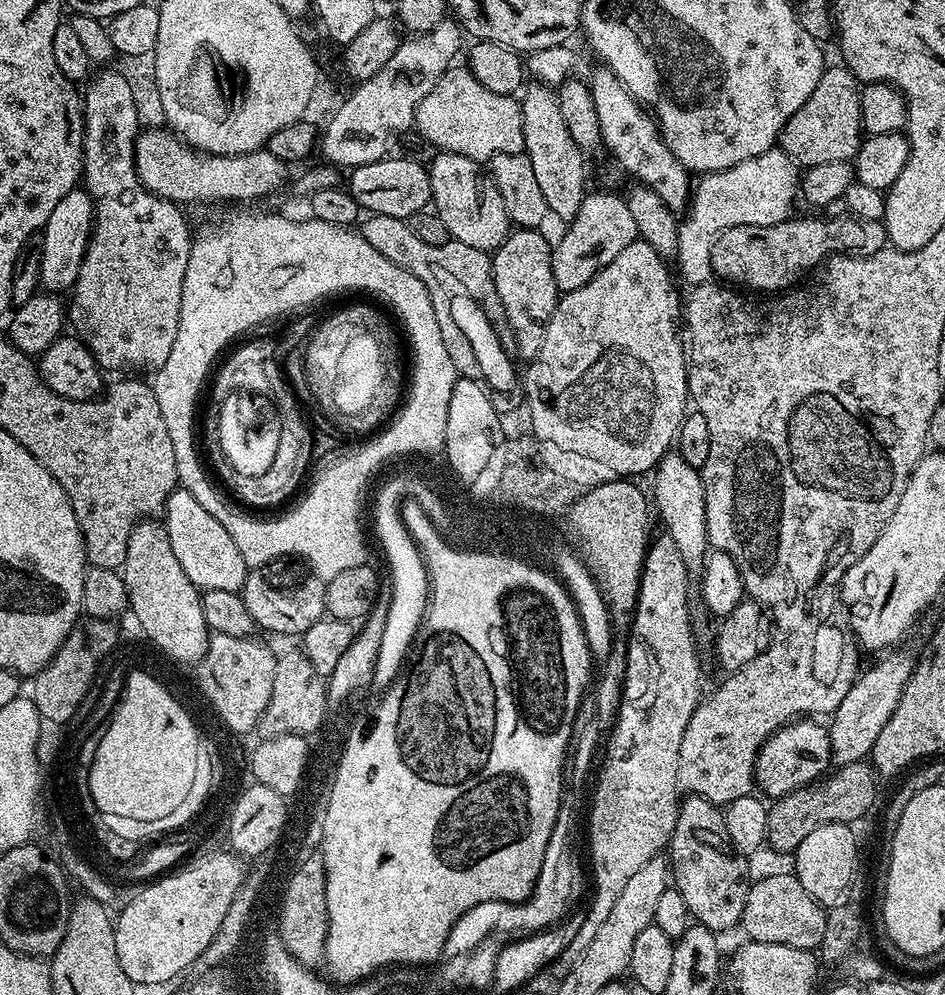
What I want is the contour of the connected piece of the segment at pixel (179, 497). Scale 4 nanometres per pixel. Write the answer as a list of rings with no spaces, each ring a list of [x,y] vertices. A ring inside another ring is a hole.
[[[177,487],[170,494],[162,513],[162,523],[166,534],[170,538],[170,547],[178,557],[182,570],[186,570],[186,578],[194,582],[194,586],[201,593],[210,590],[230,590],[239,592],[240,587],[246,582],[250,571],[248,564],[234,546],[234,538],[226,534],[226,526],[214,518],[202,505],[194,499],[185,488]]]

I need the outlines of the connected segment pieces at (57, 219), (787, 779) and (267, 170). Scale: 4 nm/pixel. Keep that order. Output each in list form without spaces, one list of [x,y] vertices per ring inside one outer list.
[[[73,190],[50,210],[50,218],[42,229],[40,242],[40,282],[43,291],[49,294],[64,294],[78,278],[82,258],[88,249],[88,237],[92,234],[92,200],[87,192]]]
[[[800,718],[772,733],[761,746],[760,753],[756,755],[754,784],[765,797],[779,798],[795,788],[805,788],[807,784],[819,781],[829,771],[828,764],[832,763],[827,727],[815,719]]]
[[[164,126],[145,127],[136,138],[136,173],[142,186],[181,206],[210,200],[260,200],[274,195],[284,183],[287,185],[288,172],[289,164],[267,150],[215,156],[212,152],[199,152]]]

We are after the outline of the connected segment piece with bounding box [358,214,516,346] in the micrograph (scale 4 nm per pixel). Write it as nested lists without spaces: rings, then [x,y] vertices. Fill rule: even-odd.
[[[375,214],[369,215],[367,219],[368,221],[364,220],[359,225],[358,231],[366,238],[366,242],[370,242],[370,246],[374,246],[374,250],[378,250],[378,254],[382,254],[382,258],[390,258],[390,262],[402,266],[419,280],[426,274],[436,276],[436,281],[449,296],[465,295],[472,298],[490,320],[501,343],[504,346],[515,345],[516,339],[506,318],[506,306],[502,306],[502,298],[498,298],[498,290],[494,286],[492,258],[489,253],[474,250],[474,246],[466,246],[466,242],[453,239],[447,240],[442,246],[430,246],[430,242],[422,242],[422,238],[418,238],[414,230],[410,230],[407,220]]]

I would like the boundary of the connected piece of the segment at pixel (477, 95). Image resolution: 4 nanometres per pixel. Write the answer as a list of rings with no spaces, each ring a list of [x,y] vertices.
[[[449,70],[418,102],[415,131],[422,133],[433,149],[462,154],[471,160],[491,161],[498,154],[524,150],[520,100],[515,95],[494,94],[467,70]]]

